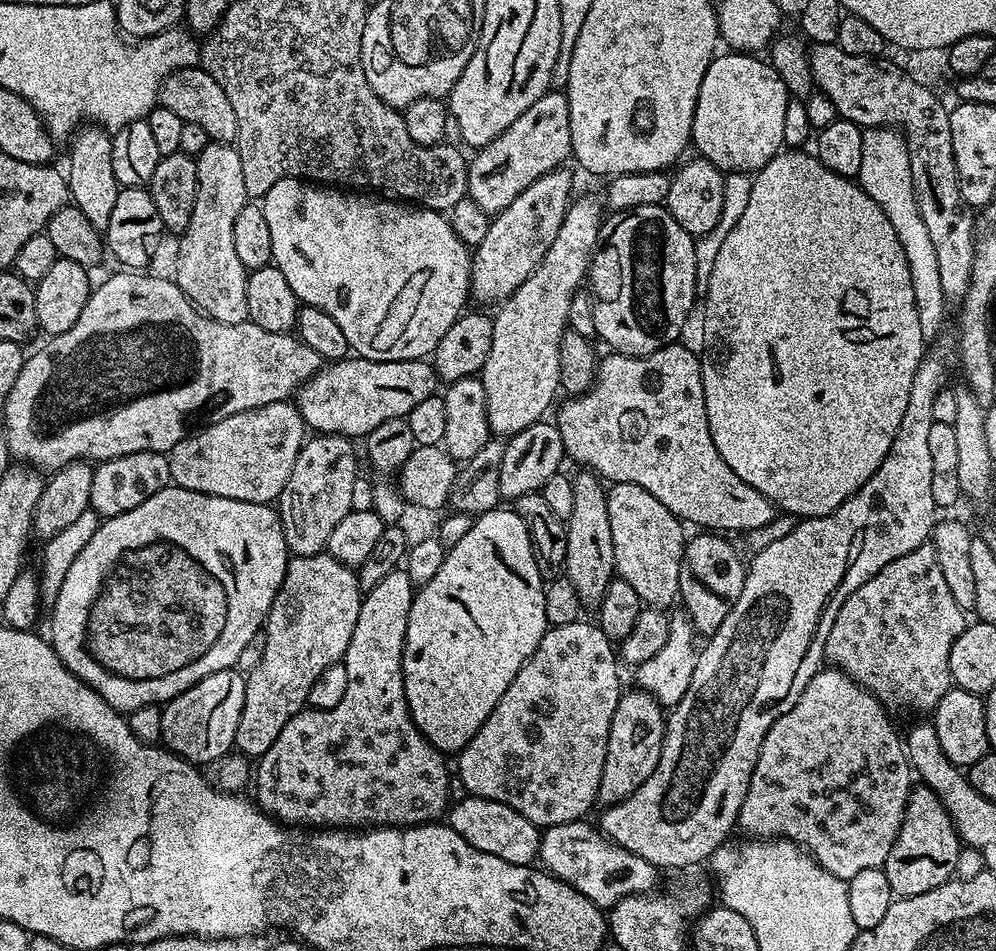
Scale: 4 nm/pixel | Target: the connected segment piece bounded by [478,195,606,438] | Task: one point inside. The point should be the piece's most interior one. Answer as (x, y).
(521, 377)

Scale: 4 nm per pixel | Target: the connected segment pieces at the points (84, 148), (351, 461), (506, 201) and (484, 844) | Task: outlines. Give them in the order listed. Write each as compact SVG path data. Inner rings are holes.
M80 126L71 137L70 143L72 149L68 152L66 179L71 203L78 210L82 210L82 214L86 214L90 226L101 230L107 229L110 210L114 210L114 202L118 202L121 189L111 161L112 136L99 126Z
M316 434L305 439L300 447L294 470L290 470L290 478L286 478L286 486L278 501L282 534L292 556L325 551L331 532L352 511L350 497L358 475L356 448L352 444L355 443L346 436Z
M550 90L526 114L518 114L494 142L479 149L468 160L468 196L490 214L506 210L526 186L538 182L542 174L550 174L572 156L570 142L570 106L563 91Z
M468 795L451 805L446 822L454 831L462 834L462 838L466 838L474 850L482 850L482 854L494 854L494 858L502 858L505 862L526 865L531 865L540 855L541 829L534 822L522 818L518 810L510 810L510 806L502 802Z

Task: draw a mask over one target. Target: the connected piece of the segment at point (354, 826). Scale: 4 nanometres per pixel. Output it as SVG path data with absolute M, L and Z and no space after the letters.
M403 567L395 568L378 586L374 586L369 592L363 593L360 609L358 610L358 622L354 625L354 634L350 634L350 646L346 646L346 654L342 663L346 666L346 694L342 694L342 702L333 708L309 708L305 707L286 726L282 726L282 734L274 738L274 746L266 750L264 756L259 757L254 768L254 788L256 784L255 803L260 811L266 813L281 824L289 826L307 826L312 830L326 828L343 828L345 830L367 830L377 826L395 826L406 828L414 824L430 824L439 821L445 815L450 801L447 796L450 770L444 765L445 753L440 752L418 730L418 726L412 721L412 715L406 702L406 690L404 689L404 671L402 670L402 658L404 657L404 643L406 642L406 626L410 622L410 606L414 595L414 585L410 582L410 574Z

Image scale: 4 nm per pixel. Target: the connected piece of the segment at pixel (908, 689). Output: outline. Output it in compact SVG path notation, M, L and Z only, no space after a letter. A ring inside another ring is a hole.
M929 542L910 550L910 554L902 554L902 558L894 558L894 562L890 562L890 566L882 566L882 570L874 574L874 578L860 580L857 585L857 588L841 602L840 609L837 610L836 617L833 618L832 625L828 628L828 637L824 640L824 656L828 659L825 661L831 667L845 672L850 679L862 685L867 692L878 697L885 709L912 707L916 712L931 713L932 709L938 706L942 694L946 694L954 687L950 674L950 650L958 634L962 634L962 630L966 627L965 609L960 608L958 602L954 602L954 594L950 594L950 586L946 586L946 577L942 575L942 566L938 566L938 554L934 546Z

